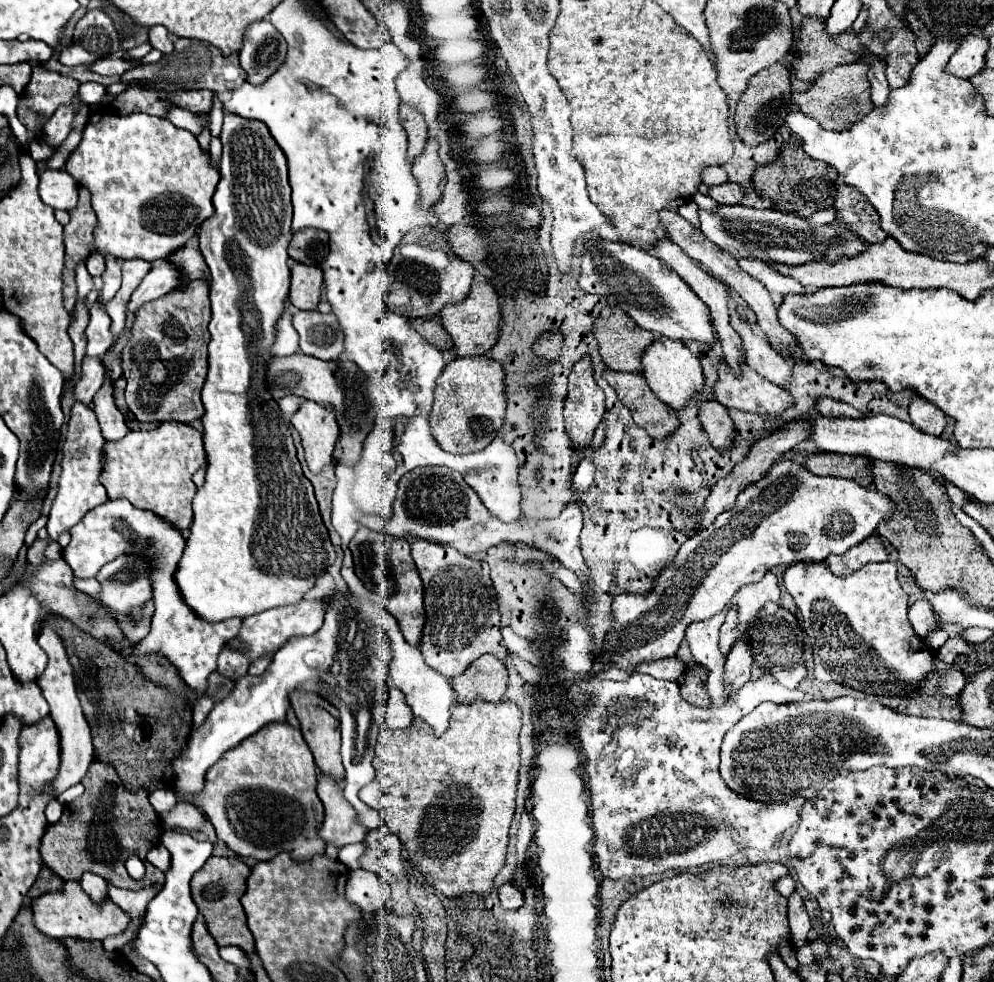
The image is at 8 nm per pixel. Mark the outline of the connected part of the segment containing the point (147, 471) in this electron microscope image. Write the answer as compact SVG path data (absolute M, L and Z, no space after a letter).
M165 421L153 431L129 431L121 441L107 443L107 469L103 469L103 485L107 487L109 499L127 499L139 509L151 509L157 515L173 521L181 531L189 529L193 523L193 509L191 501L195 497L195 483L193 473L207 465L207 453L203 447L203 433L193 429L187 423L179 421Z

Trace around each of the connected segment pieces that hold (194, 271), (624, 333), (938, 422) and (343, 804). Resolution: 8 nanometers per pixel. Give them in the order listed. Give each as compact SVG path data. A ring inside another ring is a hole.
M183 247L183 249L179 249L177 253L171 255L171 261L183 263L185 273L187 273L187 283L193 281L193 279L203 279L203 277L209 275L209 269L207 269L207 265L205 265L201 253L195 251L195 249Z
M605 307L601 311L599 319L593 325L593 333L599 341L599 353L605 361L605 365L613 371L625 371L625 373L641 373L641 369L643 369L641 357L643 357L647 345L651 345L655 341L653 333L639 329L635 325L635 321L631 321L631 317L627 317L627 313L623 313L623 309L617 309L617 307Z
M919 397L913 399L909 405L909 415L911 415L911 423L931 435L941 435L945 429L945 413L941 409L937 409L935 405L931 405L927 399Z
M319 773L317 795L325 807L325 819L323 827L319 829L319 837L337 849L349 843L361 843L367 835L367 831L355 823L355 809L343 797L341 787L343 785L335 785L331 777L323 777L323 773Z

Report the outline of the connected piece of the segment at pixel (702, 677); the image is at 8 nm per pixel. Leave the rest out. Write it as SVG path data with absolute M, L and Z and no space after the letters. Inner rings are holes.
M693 665L689 667L683 683L681 683L681 697L693 705L709 707L711 699L705 693L705 681L707 681L707 669Z

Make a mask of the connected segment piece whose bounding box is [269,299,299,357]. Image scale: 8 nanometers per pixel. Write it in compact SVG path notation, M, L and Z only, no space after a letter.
M287 299L285 301L285 311L281 315L281 319L277 321L277 333L275 333L275 341L269 349L269 355L277 357L277 355L291 355L291 353L297 353L299 347L297 347L297 331L293 329L291 325L291 319L293 319L293 313L291 313L293 305L291 301Z

